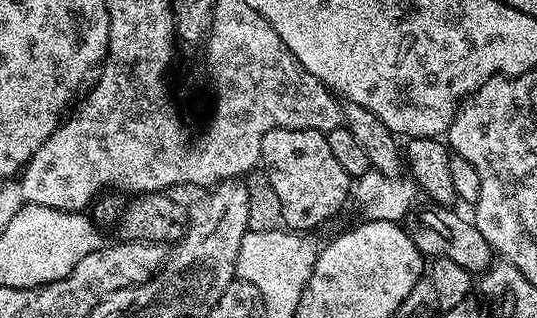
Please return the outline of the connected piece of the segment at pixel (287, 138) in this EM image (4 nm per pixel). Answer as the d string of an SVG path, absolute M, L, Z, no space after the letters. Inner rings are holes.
M275 128L267 132L261 141L261 160L266 176L271 180L271 185L275 188L279 196L279 208L283 208L282 223L294 232L313 232L316 226L324 224L328 218L333 218L337 214L337 209L350 201L351 179L347 172L343 172L343 167L335 161L335 155L328 146L325 134L320 130L288 130L287 128Z

